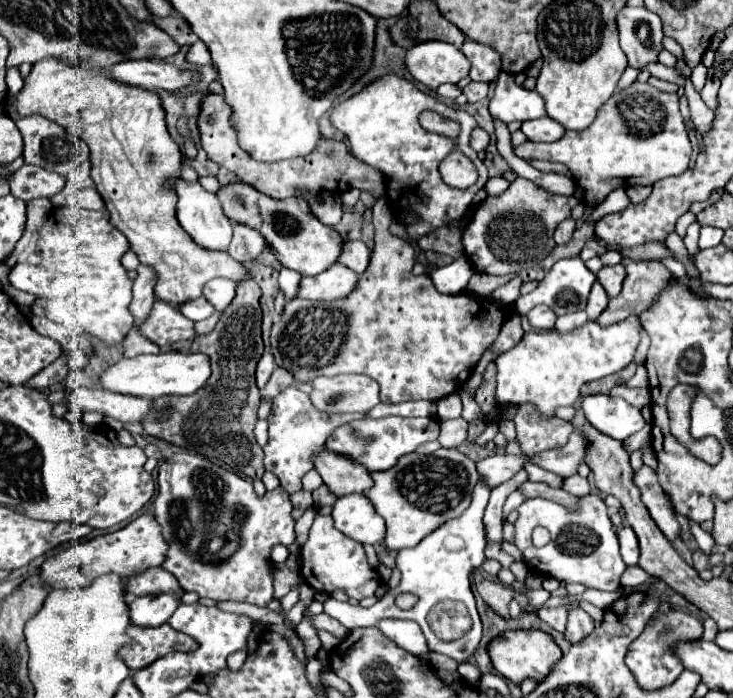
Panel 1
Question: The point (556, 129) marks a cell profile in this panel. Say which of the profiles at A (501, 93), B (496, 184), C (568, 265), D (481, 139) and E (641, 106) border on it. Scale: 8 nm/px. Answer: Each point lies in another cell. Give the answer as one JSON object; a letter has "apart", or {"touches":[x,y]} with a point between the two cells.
{"A":{"touches":[534,118]},"B":"apart","C":"apart","D":"apart","E":{"touches":[546,141]}}

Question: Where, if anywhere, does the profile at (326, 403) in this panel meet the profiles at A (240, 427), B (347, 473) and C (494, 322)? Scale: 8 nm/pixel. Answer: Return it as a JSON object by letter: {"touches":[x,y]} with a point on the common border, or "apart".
{"A":"apart","B":"apart","C":{"touches":[354,373]}}

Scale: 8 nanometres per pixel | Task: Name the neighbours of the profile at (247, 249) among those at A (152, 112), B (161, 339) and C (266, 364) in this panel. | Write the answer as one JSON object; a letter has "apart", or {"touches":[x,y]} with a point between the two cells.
{"A":{"touches":[236,259]},"B":"apart","C":"apart"}

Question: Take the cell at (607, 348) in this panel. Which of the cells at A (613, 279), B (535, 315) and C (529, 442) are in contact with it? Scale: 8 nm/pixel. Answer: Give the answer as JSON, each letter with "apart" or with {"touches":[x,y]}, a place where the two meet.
{"A":"apart","B":{"touches":[544,329]},"C":{"touches":[537,407]}}

